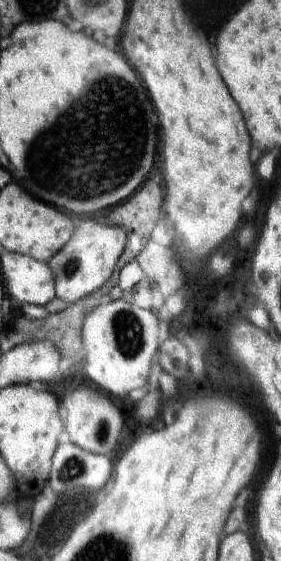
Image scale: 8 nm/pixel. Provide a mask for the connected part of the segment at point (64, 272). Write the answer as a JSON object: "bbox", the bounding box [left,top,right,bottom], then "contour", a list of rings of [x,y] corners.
{"bbox":[48,216,127,304],"contour":[[[101,216],[96,220],[80,221],[79,228],[74,231],[75,238],[70,238],[71,246],[67,246],[67,250],[63,250],[55,262],[48,264],[55,278],[56,297],[69,304],[81,301],[116,277],[118,260],[125,252],[127,242],[126,230],[103,223]]]}

